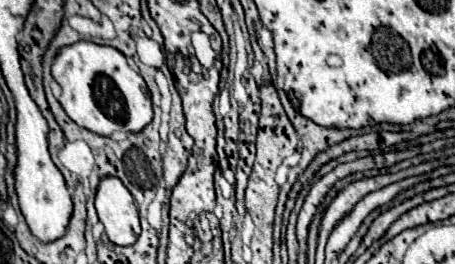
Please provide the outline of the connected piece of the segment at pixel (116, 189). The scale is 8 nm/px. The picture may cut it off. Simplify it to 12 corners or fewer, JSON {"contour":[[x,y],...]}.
{"contour":[[117,176],[99,180],[95,208],[109,240],[129,246],[141,226]]}

